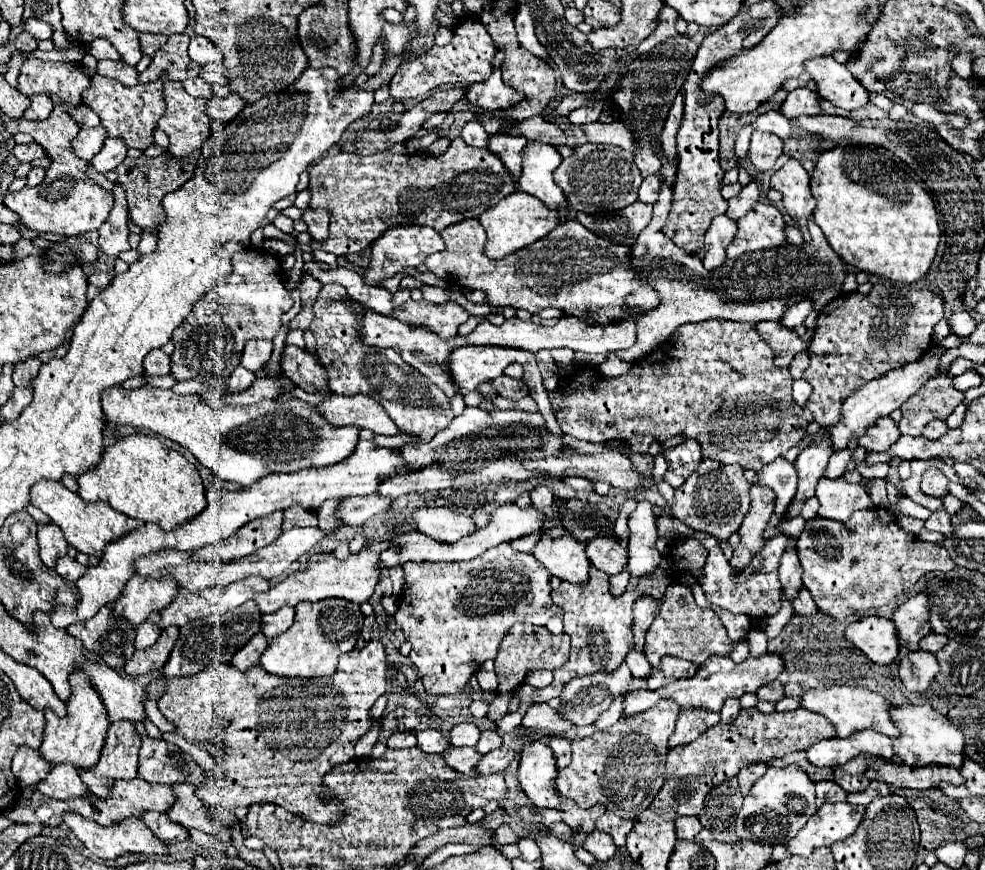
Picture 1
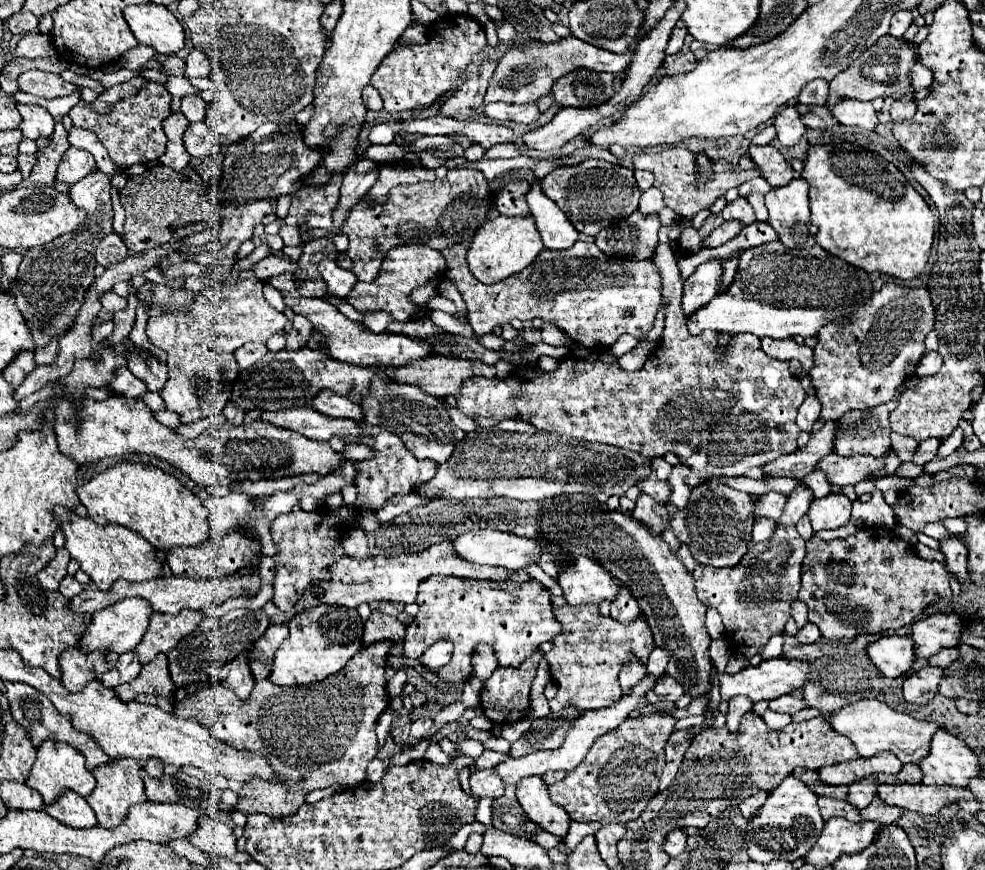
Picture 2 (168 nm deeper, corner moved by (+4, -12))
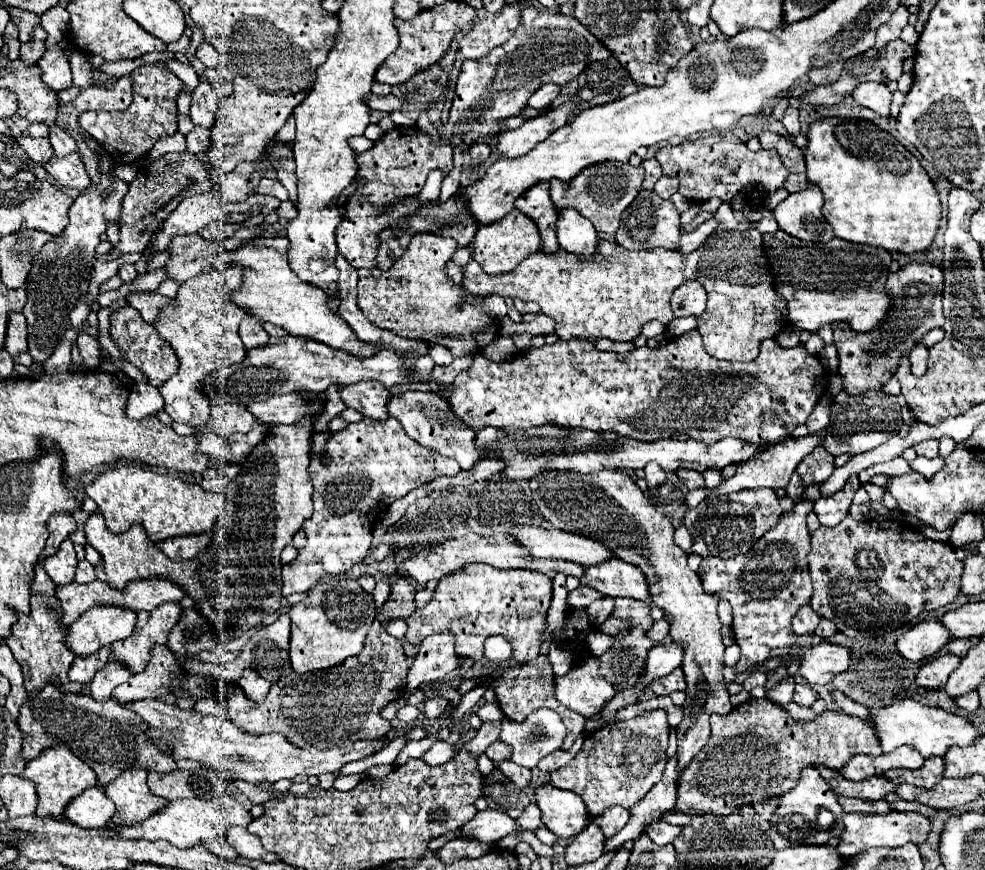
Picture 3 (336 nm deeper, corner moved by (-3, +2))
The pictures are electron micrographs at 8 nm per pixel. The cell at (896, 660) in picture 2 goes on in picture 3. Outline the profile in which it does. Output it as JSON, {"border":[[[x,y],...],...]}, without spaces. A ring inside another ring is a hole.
{"border":[[[923,620],[911,626],[901,638],[897,638],[895,648],[905,660],[919,662],[945,648],[949,640],[951,636],[939,620]]]}

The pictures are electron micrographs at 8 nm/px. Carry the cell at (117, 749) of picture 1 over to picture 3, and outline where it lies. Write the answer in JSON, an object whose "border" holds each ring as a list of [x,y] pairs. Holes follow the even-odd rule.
{"border":[[[131,768],[123,772],[105,786],[105,796],[115,802],[117,812],[111,818],[115,824],[141,822],[167,804],[165,798],[149,792],[145,768]]]}

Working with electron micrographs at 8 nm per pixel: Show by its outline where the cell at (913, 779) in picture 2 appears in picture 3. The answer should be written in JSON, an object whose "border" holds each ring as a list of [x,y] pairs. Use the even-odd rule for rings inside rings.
{"border":[[[929,758],[925,760],[925,764],[917,770],[905,770],[905,768],[893,768],[893,770],[887,770],[883,774],[883,778],[891,780],[893,784],[901,784],[901,782],[907,782],[907,784],[915,784],[919,788],[933,788],[943,776],[943,758]]]}

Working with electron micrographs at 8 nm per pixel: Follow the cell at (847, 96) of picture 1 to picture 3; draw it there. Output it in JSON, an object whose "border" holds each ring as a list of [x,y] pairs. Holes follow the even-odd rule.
{"border":[[[879,82],[859,84],[859,88],[855,88],[851,96],[859,106],[865,106],[865,108],[877,112],[879,116],[889,116],[891,92],[885,84],[879,84]]]}

